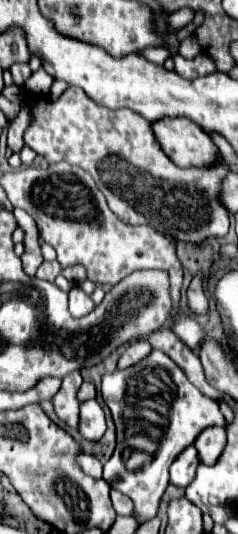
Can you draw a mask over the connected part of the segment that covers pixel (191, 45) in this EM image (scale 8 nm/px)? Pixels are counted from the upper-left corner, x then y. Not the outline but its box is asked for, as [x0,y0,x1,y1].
[178,34,201,59]

